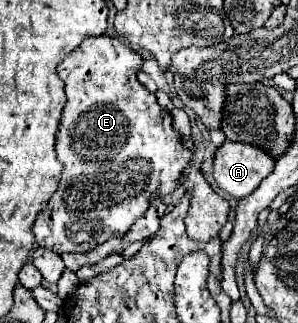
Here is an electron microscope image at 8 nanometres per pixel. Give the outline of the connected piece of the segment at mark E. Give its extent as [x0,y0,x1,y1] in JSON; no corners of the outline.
[33,36,193,254]

